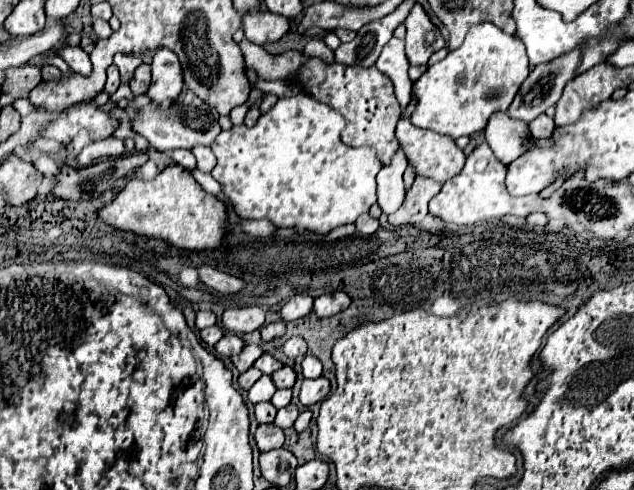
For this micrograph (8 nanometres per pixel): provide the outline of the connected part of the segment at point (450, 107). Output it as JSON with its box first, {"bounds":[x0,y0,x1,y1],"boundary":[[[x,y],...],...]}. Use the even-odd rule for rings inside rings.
{"bounds":[411,23,529,139],"boundary":[[[479,23],[469,29],[465,41],[455,51],[449,51],[447,57],[433,67],[429,67],[415,83],[411,97],[417,99],[417,107],[411,113],[411,123],[423,129],[431,129],[443,135],[449,135],[453,139],[461,135],[473,135],[477,131],[483,131],[491,113],[495,111],[507,111],[515,91],[521,87],[525,77],[529,75],[529,59],[525,55],[525,47],[521,47],[521,41],[515,35],[507,35],[501,29],[497,29],[491,23]]]}

